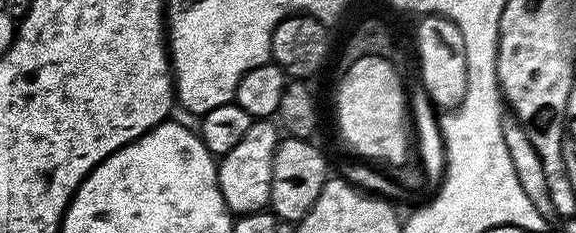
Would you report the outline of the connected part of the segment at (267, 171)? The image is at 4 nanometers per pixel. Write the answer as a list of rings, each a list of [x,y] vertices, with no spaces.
[[[254,119],[251,120],[244,139],[240,139],[240,143],[232,147],[232,151],[221,154],[217,162],[218,186],[231,214],[261,213],[269,206],[272,191],[272,159],[279,140],[280,129],[273,120]]]

